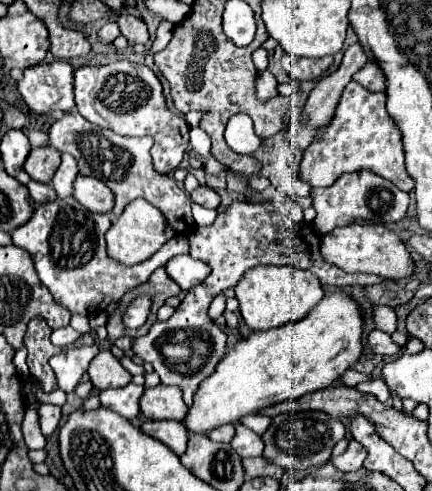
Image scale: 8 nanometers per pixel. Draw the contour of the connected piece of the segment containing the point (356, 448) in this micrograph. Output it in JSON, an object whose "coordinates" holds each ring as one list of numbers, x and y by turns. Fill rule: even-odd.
{"coordinates":[[355,439,349,441,349,449,339,455,339,457,333,457,331,463,337,465,339,471,357,471,363,467,363,461,365,461,367,453,365,453,365,447,361,447,361,443,357,443]]}

